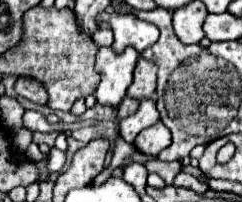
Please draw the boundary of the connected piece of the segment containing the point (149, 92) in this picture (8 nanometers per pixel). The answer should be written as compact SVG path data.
M142 56L136 62L134 70L134 82L128 88L128 96L142 100L142 98L154 98L156 94L156 64L150 60L144 60Z

